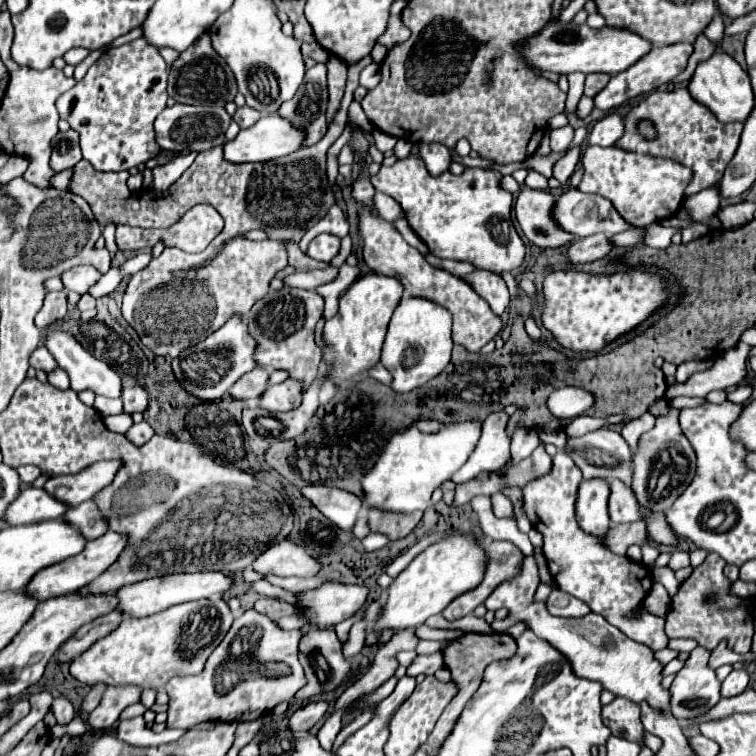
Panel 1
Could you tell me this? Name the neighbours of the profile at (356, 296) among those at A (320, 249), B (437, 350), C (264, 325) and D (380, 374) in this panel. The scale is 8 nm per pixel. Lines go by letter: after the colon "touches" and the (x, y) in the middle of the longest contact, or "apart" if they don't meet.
A: apart
B: touches (387, 328)
C: touches (322, 357)
D: touches (372, 366)

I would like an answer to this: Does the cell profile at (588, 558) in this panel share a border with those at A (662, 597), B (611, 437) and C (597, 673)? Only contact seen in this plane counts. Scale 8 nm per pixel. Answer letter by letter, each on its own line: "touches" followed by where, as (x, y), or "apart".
A: touches (646, 608)
B: touches (574, 463)
C: touches (623, 631)

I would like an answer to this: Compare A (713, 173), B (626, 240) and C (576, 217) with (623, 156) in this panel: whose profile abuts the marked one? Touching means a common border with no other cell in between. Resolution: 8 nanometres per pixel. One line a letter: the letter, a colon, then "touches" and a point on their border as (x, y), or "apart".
A: touches (664, 157)
B: touches (639, 227)
C: touches (608, 201)

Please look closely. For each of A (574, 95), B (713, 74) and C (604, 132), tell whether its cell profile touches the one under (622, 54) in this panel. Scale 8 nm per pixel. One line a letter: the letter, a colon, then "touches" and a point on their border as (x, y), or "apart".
A: touches (577, 71)
B: apart
C: apart

